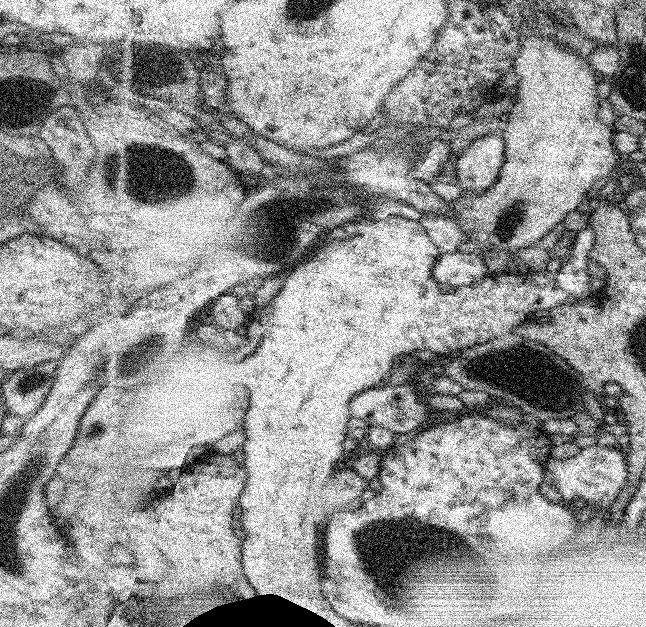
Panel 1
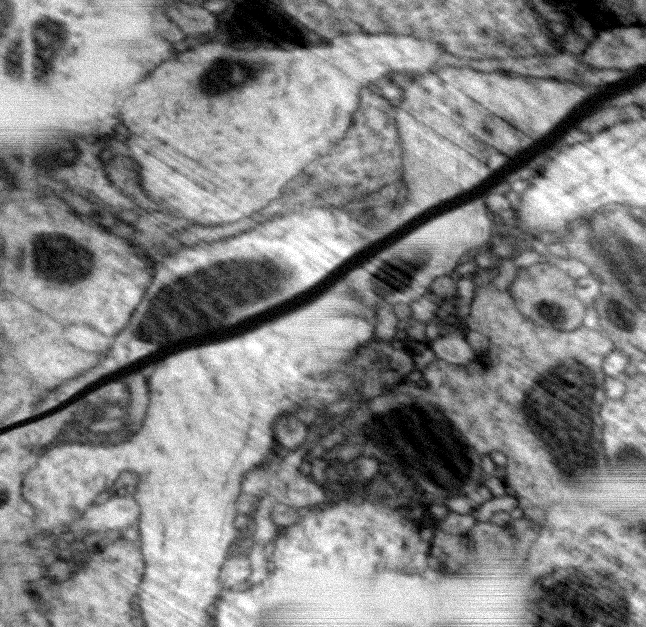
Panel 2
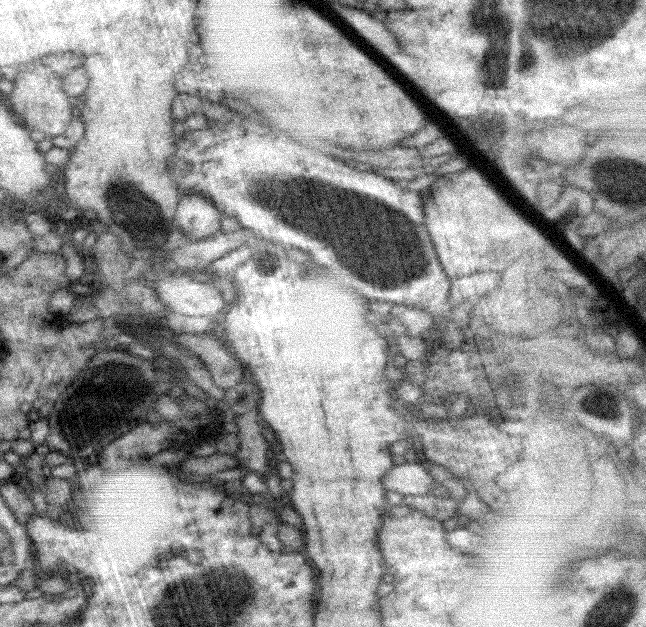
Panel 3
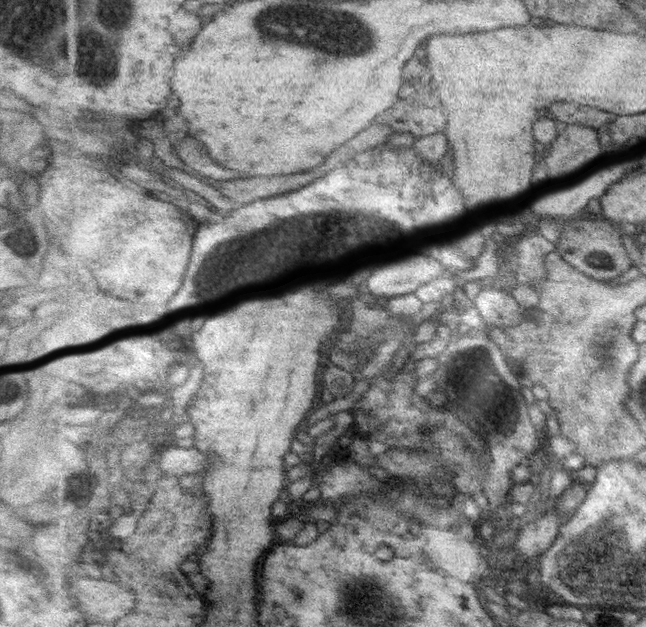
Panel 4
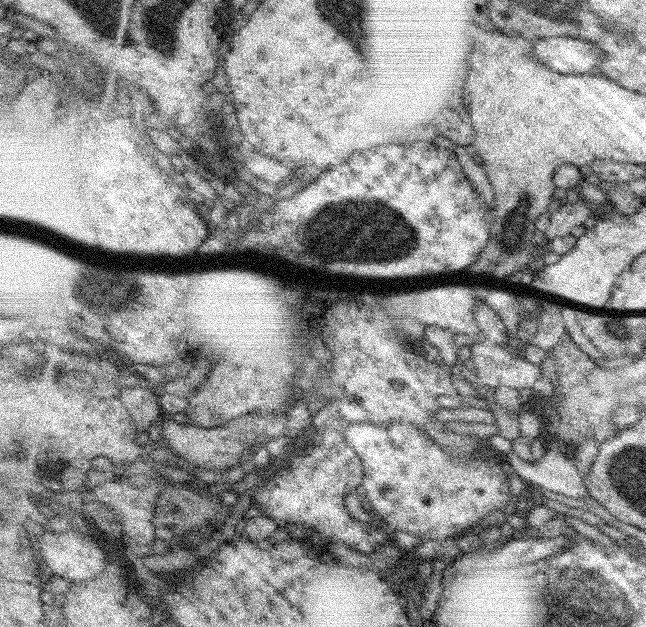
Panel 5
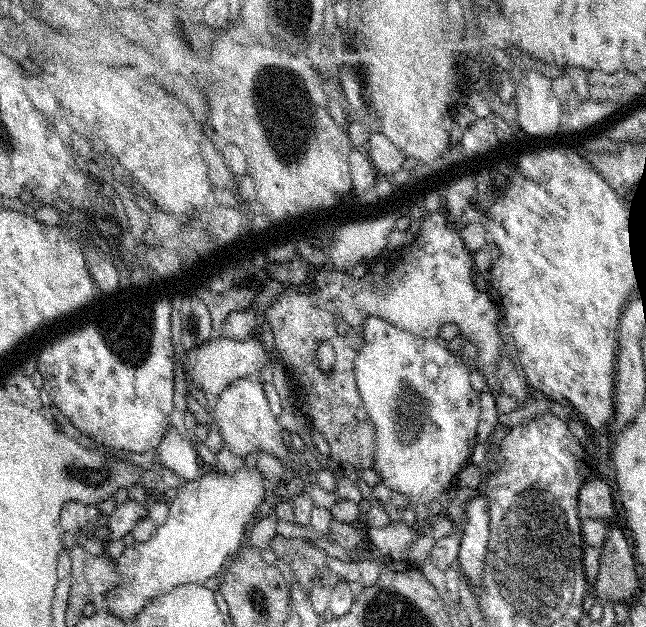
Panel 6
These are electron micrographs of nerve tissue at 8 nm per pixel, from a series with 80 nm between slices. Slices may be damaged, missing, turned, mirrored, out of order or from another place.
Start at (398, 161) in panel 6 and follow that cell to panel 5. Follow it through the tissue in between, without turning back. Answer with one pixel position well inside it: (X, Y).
(142, 404)

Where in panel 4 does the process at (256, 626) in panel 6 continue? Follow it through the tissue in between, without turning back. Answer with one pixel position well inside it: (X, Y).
(592, 246)

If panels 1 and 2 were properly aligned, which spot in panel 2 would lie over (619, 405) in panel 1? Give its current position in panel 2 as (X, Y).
(507, 478)

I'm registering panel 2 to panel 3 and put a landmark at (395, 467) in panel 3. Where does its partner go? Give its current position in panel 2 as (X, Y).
(138, 497)

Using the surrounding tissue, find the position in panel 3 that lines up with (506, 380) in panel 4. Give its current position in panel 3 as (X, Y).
(74, 388)

